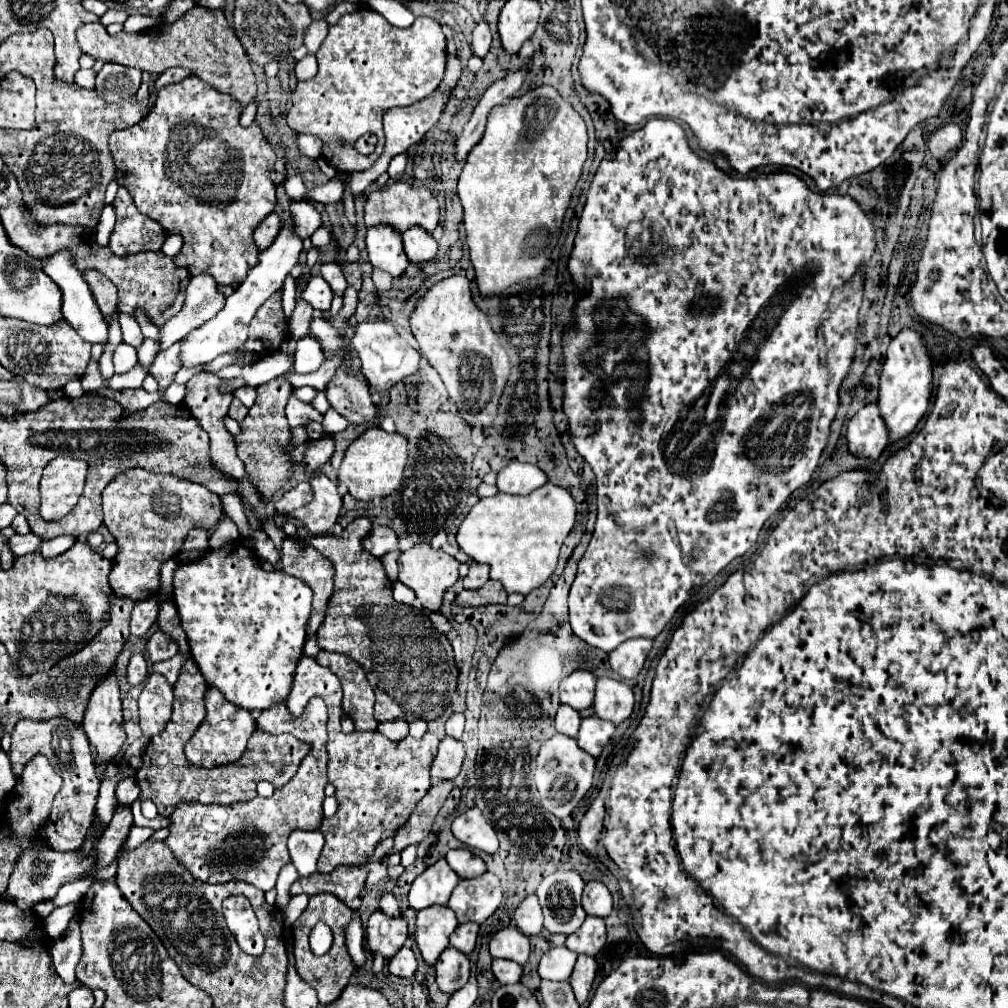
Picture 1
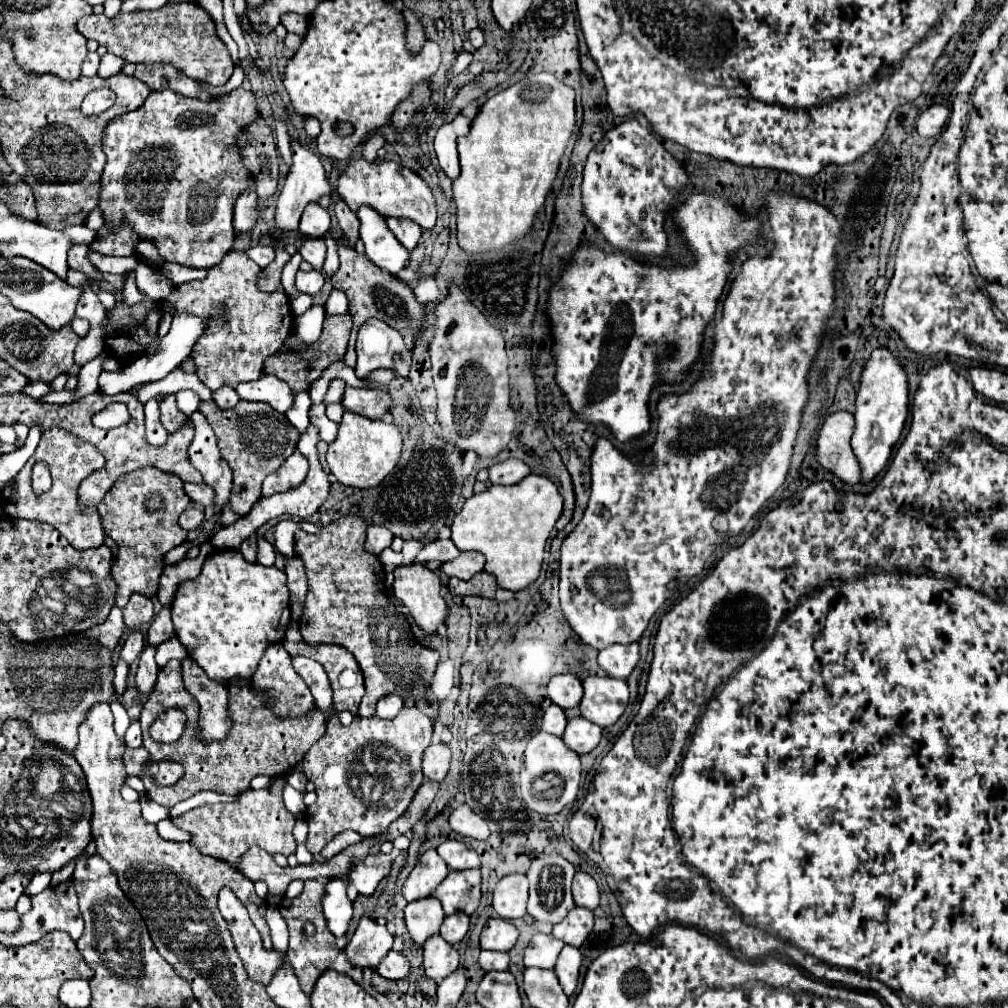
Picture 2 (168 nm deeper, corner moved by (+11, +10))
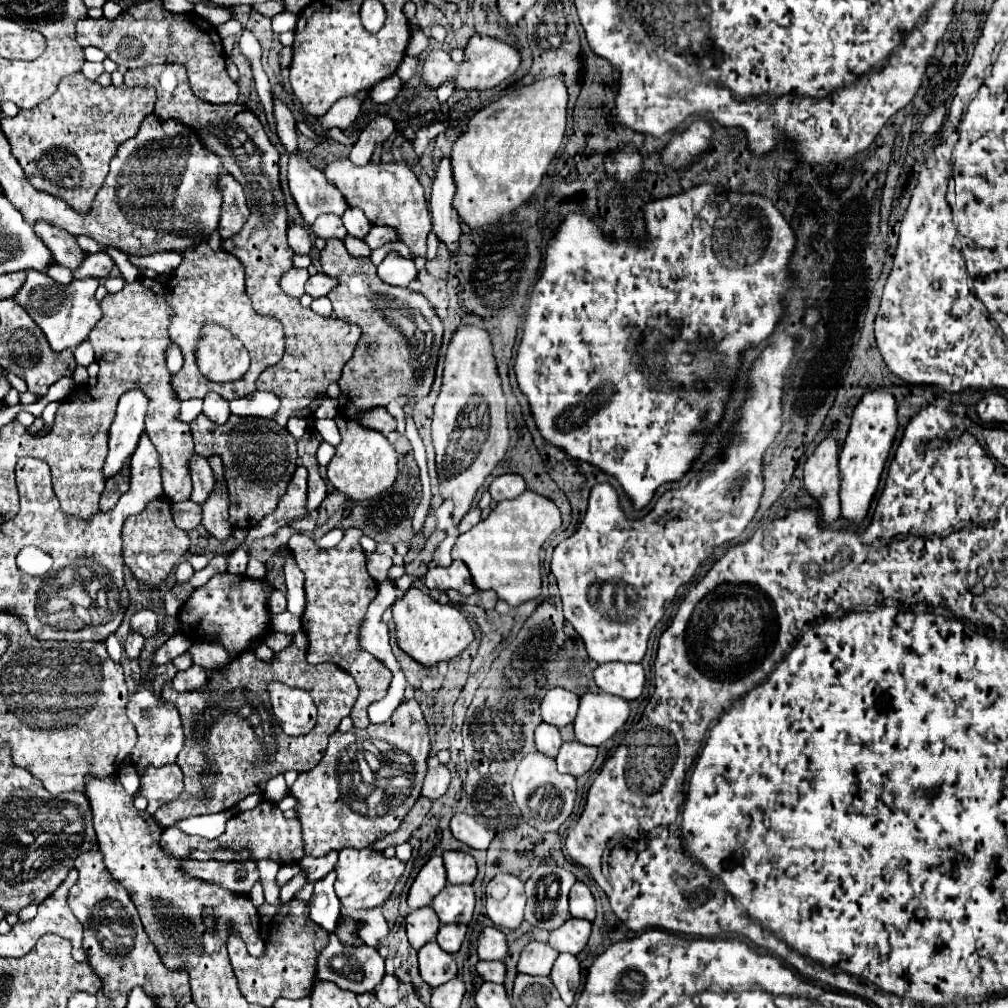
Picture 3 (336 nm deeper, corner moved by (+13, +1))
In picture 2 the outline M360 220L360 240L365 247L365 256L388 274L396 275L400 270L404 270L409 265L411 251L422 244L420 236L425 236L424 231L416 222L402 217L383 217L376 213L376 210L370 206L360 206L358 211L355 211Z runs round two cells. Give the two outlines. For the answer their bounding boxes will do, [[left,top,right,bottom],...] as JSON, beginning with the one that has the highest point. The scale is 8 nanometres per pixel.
[[355,206,411,275],[385,217,425,251]]

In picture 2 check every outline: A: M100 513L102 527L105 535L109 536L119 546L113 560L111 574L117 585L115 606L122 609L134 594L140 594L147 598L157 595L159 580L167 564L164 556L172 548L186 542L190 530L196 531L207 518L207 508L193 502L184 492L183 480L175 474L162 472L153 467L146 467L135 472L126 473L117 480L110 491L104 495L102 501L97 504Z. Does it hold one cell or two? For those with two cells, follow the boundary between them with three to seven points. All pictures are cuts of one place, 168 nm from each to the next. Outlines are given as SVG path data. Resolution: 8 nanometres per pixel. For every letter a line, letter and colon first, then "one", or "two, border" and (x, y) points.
A: two, border (192, 500), (178, 517), (178, 524), (188, 531)

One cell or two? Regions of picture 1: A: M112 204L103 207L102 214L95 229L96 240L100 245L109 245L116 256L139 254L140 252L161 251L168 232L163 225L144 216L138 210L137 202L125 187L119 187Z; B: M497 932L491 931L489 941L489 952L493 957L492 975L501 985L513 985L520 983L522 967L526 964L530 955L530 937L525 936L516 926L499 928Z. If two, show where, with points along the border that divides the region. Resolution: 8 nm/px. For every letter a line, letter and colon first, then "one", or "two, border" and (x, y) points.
A: two, border (112, 204), (115, 220), (110, 231), (109, 244)
B: two, border (493, 959), (511, 959), (521, 967)

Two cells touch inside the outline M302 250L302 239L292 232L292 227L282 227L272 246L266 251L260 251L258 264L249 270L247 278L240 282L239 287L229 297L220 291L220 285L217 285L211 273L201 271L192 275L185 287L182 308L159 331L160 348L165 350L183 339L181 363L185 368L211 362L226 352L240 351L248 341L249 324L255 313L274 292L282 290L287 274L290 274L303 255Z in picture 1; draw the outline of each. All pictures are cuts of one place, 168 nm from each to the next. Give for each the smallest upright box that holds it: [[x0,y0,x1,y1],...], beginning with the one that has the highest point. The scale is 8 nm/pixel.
[[181,227,303,368],[158,271,226,350]]

